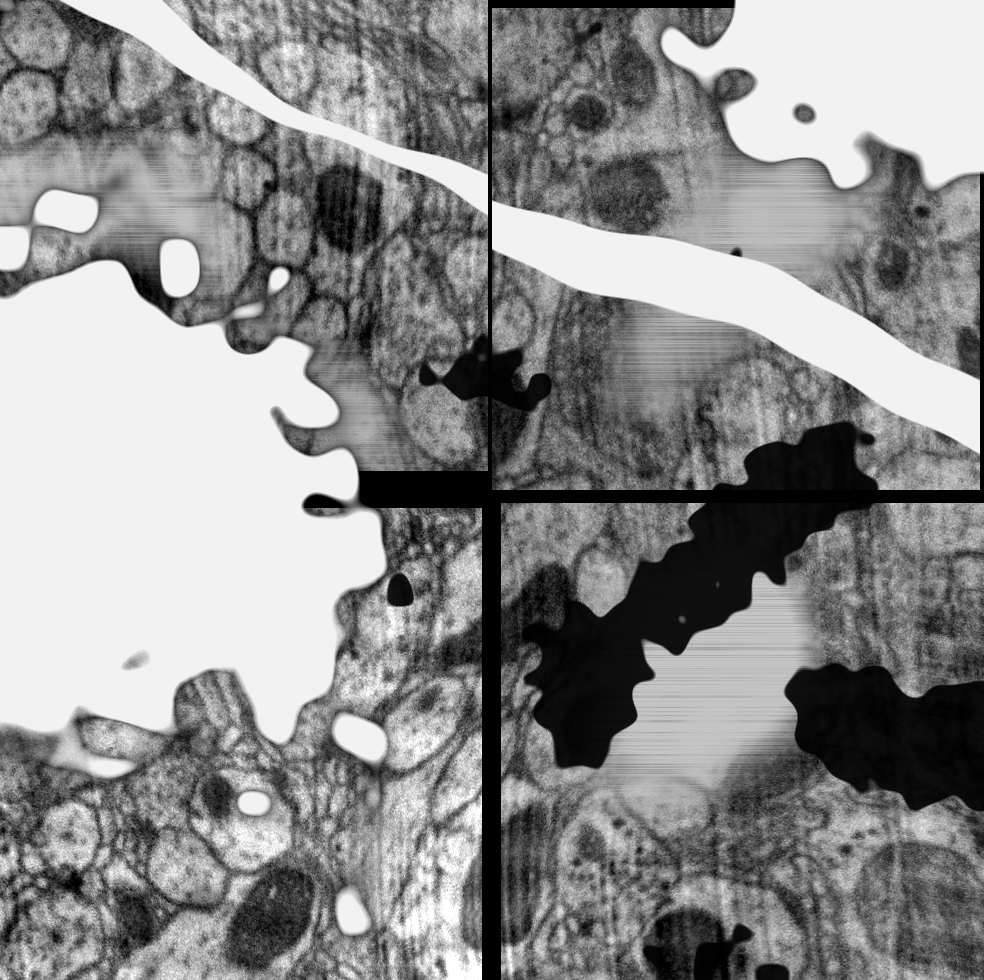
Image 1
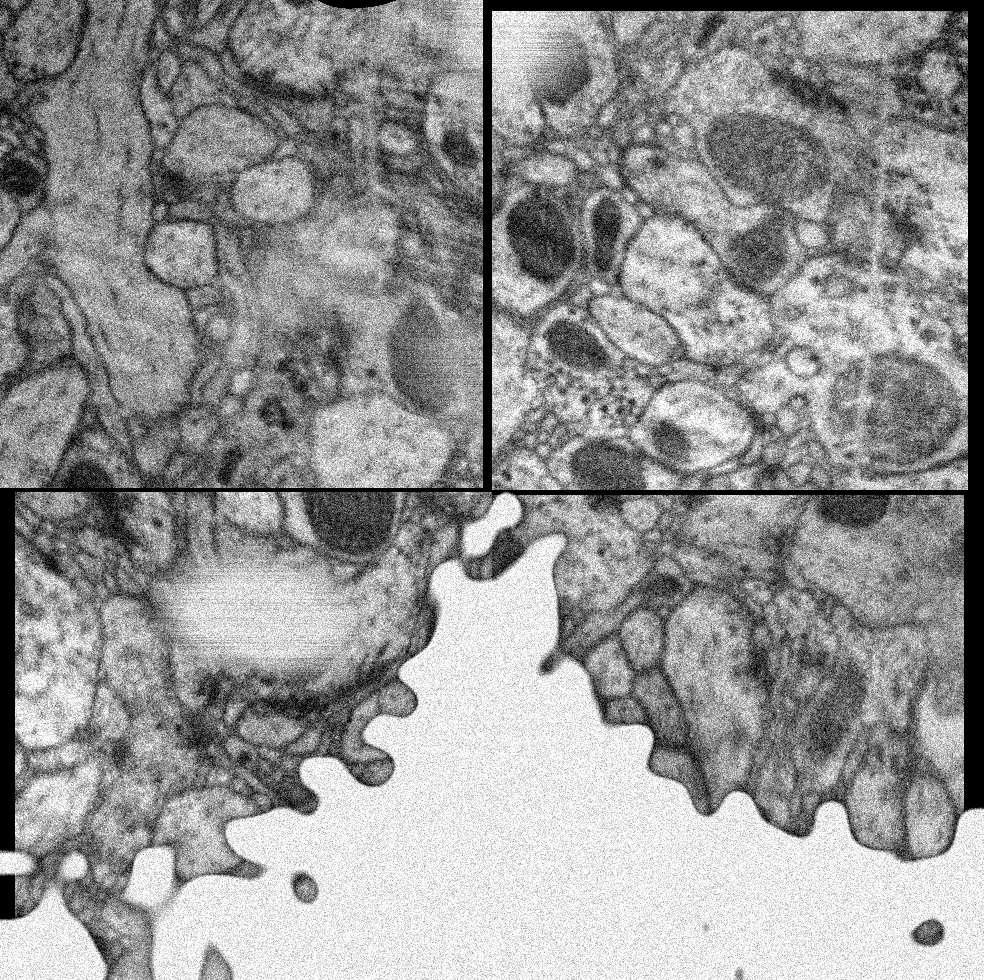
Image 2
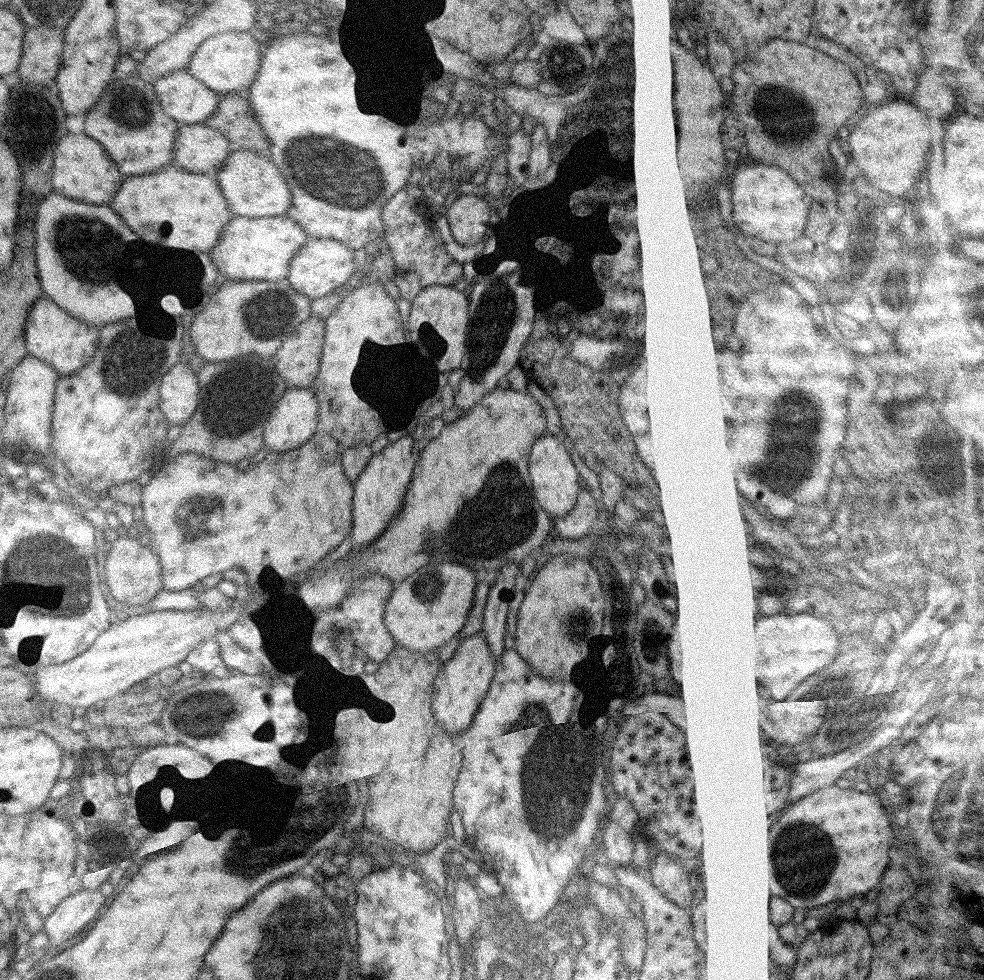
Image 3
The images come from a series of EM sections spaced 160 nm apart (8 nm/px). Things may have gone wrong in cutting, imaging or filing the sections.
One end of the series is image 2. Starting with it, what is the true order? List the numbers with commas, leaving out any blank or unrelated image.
2, 1, 3

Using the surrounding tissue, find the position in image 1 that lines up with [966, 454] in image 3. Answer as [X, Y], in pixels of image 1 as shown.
[920, 536]

